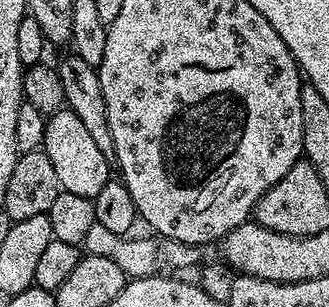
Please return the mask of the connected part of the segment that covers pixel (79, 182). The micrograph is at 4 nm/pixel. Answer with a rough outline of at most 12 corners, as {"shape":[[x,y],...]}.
{"shape":[[76,112],[47,117],[42,149],[62,190],[94,199],[112,181]]}

